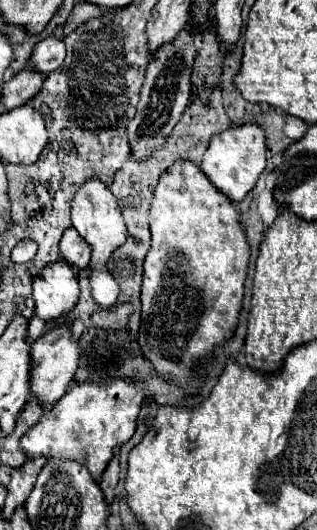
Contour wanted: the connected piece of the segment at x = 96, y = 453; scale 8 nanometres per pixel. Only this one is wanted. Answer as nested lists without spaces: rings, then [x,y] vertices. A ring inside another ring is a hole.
[[[114,378],[108,382],[100,382],[100,384],[78,384],[72,382],[72,386],[68,388],[68,392],[54,404],[50,406],[48,412],[44,412],[44,416],[38,420],[38,424],[34,424],[24,436],[22,436],[22,450],[26,450],[28,458],[34,456],[46,456],[46,458],[70,458],[70,460],[78,460],[82,462],[94,476],[94,480],[98,482],[104,468],[108,466],[110,458],[118,452],[118,448],[128,442],[136,430],[136,418],[144,400],[144,390],[146,390],[146,380],[142,378]]]

